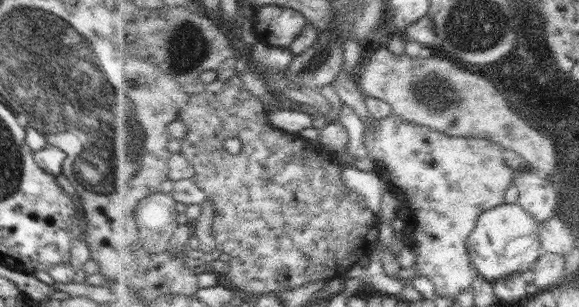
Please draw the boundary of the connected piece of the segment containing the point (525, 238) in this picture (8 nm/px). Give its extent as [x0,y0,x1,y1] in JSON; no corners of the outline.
[468,202,545,283]

